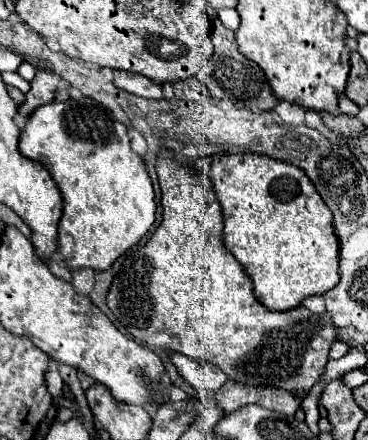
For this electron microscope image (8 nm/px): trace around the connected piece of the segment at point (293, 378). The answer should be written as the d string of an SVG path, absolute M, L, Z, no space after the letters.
M170 150L158 154L156 174L162 190L162 222L140 252L126 252L122 268L108 290L108 308L138 342L150 348L180 352L192 360L218 366L236 382L276 386L304 399L324 374L330 346L338 338L332 318L328 312L314 314L306 306L286 312L264 308L254 298L252 282L242 264L222 246L222 210L208 180L178 164Z

